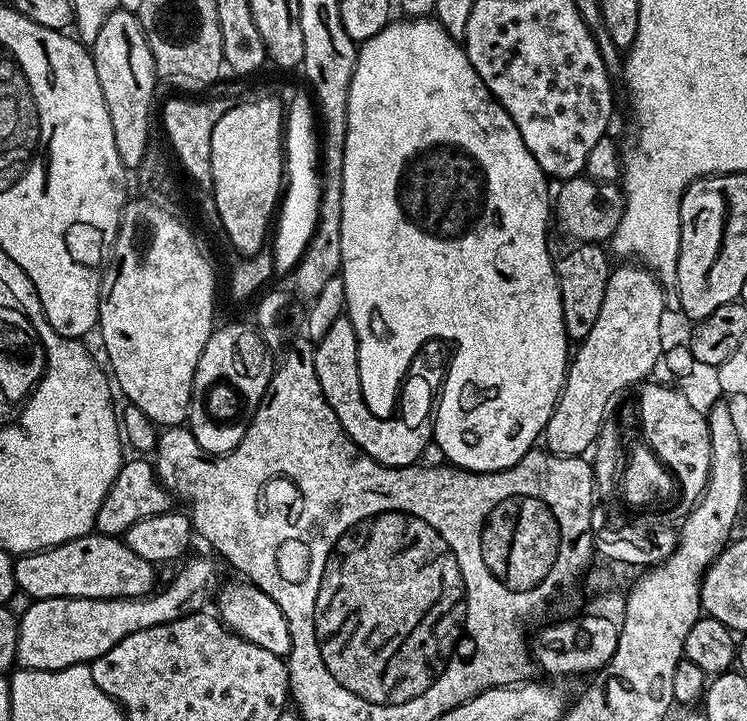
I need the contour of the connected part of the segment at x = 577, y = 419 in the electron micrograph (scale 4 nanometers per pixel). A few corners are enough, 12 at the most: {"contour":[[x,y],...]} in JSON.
{"contour":[[613,267],[544,427],[584,456],[661,363],[665,285]]}

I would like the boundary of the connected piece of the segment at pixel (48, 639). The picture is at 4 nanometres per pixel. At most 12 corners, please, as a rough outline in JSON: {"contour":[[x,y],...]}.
{"contour":[[190,561],[161,592],[33,600],[16,664],[91,665],[138,630],[199,613],[217,561]]}

